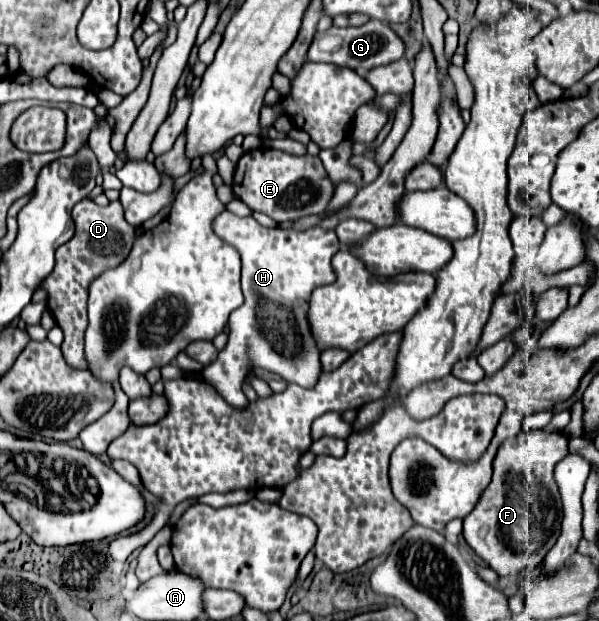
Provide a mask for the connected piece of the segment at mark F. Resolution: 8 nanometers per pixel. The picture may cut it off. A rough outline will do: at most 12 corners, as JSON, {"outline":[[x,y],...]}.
{"outline":[[564,433],[506,439],[466,543],[498,573],[560,535]]}

